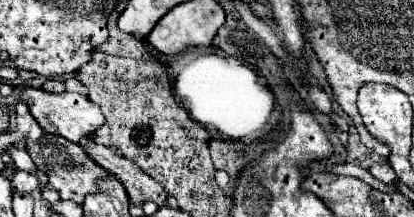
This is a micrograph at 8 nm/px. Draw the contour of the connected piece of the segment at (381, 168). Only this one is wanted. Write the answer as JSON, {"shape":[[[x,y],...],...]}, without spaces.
{"shape":[[[375,163],[375,165],[369,167],[369,173],[371,173],[375,179],[383,181],[383,183],[391,183],[391,181],[395,179],[395,171],[391,169],[389,163]]]}

